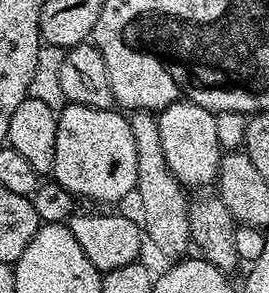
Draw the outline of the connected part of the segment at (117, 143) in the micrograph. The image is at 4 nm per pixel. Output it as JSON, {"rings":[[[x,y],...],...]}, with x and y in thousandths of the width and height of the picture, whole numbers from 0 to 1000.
{"rings":[[[257,348],[212,386],[208,420],[216,423],[216,464],[201,478],[201,560],[193,563],[190,604],[212,631],[286,679],[331,676],[342,689],[446,689],[472,662],[487,666],[502,652],[513,614],[513,505],[498,505],[498,451],[483,451],[476,403],[442,372],[320,369],[305,355]]]}

